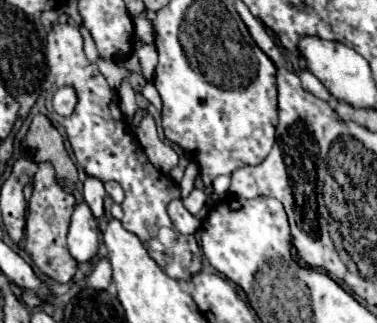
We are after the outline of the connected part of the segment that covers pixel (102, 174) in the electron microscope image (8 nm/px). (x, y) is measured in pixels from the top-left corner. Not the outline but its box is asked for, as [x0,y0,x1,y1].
[46,22,180,244]

